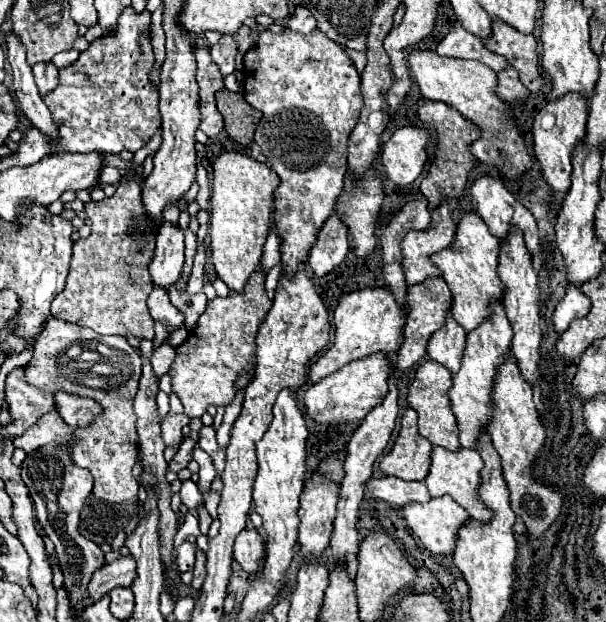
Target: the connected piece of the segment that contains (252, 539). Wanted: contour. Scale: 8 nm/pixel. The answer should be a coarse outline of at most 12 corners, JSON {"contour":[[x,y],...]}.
{"contour":[[256,529],[240,531],[234,559],[246,573],[256,575],[266,549]]}

